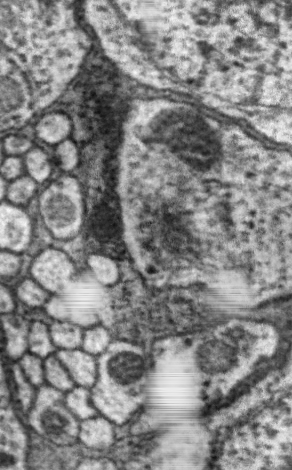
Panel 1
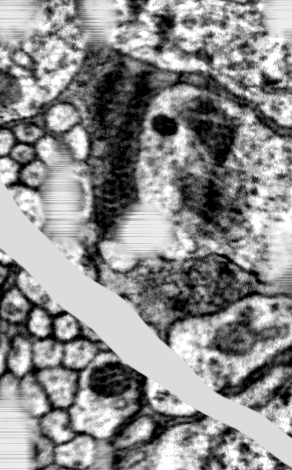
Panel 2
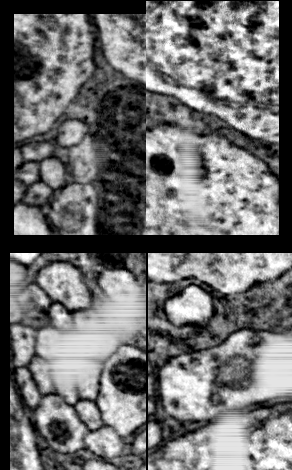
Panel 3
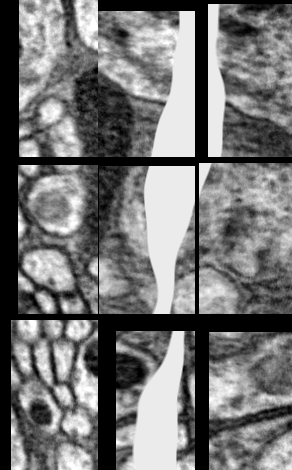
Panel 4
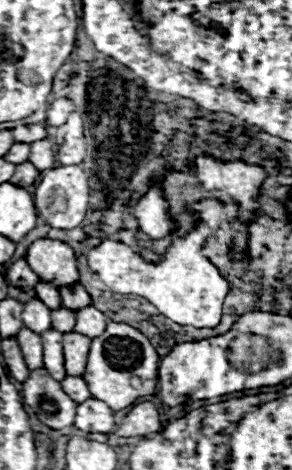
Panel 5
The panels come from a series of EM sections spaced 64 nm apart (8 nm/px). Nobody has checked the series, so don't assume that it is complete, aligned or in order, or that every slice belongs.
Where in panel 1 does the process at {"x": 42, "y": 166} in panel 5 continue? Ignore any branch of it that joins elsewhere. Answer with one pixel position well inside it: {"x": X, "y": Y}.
{"x": 38, "y": 165}

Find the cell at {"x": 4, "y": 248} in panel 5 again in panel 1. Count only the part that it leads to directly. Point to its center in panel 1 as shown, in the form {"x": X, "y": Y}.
{"x": 2, "y": 263}

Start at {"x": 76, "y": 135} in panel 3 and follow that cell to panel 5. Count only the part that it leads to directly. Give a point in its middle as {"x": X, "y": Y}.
{"x": 61, "y": 109}

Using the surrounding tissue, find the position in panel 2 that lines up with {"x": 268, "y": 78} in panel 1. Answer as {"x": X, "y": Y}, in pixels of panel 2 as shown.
{"x": 284, "y": 60}

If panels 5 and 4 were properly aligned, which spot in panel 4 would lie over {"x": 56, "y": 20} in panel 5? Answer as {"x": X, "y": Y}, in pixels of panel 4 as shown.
{"x": 47, "y": 16}

